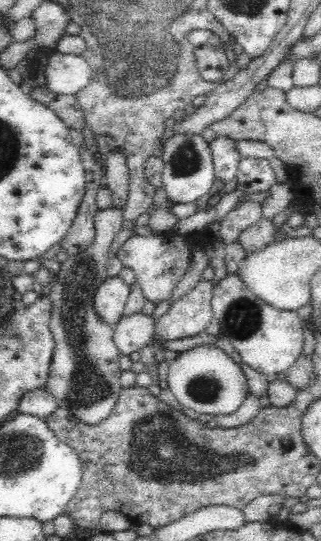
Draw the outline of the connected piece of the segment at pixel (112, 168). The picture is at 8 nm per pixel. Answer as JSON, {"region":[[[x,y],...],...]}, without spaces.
{"region":[[[113,149],[113,151],[111,151],[107,157],[105,157],[105,163],[103,167],[103,185],[107,186],[111,190],[113,196],[113,206],[124,208],[130,192],[130,173],[126,164],[126,157],[122,152],[122,149]]]}

